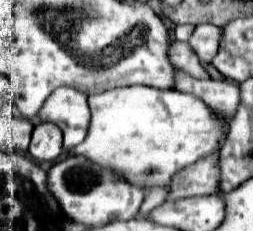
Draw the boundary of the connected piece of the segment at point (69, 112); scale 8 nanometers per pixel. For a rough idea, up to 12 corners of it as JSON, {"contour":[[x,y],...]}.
{"contour":[[60,87],[38,117],[64,133],[64,149],[84,141],[90,125],[86,95]]}

